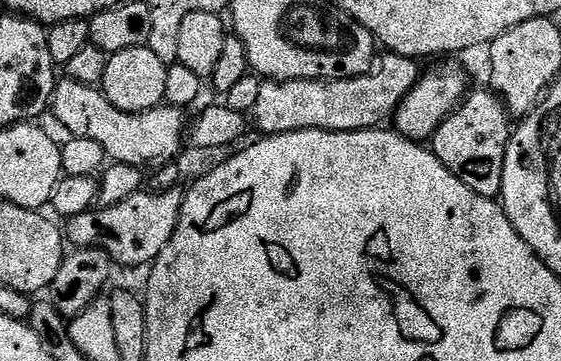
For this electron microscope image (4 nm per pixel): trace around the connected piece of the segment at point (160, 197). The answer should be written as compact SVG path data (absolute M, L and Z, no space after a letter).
M167 187L159 191L163 193L140 191L132 195L125 203L92 208L66 222L66 240L70 244L72 241L72 246L75 249L100 249L101 252L111 256L111 260L116 266L124 265L127 269L133 268L134 265L150 266L157 259L157 255L161 255L161 251L165 251L165 243L169 243L169 239L179 222L184 194L178 193L177 190L178 188L175 187Z

